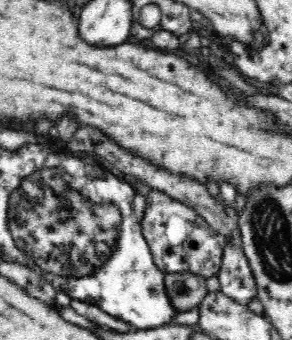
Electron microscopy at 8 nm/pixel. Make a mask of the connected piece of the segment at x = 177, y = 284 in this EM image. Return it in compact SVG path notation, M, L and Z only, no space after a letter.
M192 272L167 273L165 284L172 304L180 312L198 308L210 292L206 286L206 278Z

